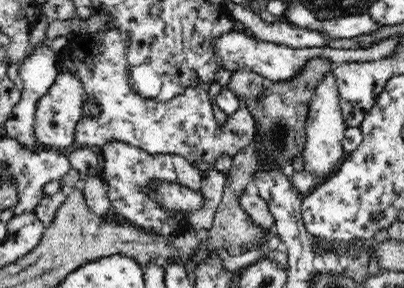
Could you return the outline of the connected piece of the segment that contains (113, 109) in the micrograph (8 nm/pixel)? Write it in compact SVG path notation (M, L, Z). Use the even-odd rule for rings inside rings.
M103 29L89 33L85 30L77 38L64 41L57 47L56 67L58 74L70 72L83 85L84 96L90 102L98 104L98 115L82 115L75 127L74 142L78 148L103 146L106 142L123 141L147 151L149 154L177 154L183 156L190 163L201 167L214 167L218 156L227 154L232 158L245 146L249 146L255 139L256 120L243 104L231 116L227 116L226 123L221 127L213 115L213 94L215 85L195 84L187 88L183 94L166 101L146 99L135 93L130 86L129 63L127 63L127 46L129 35L119 29Z

